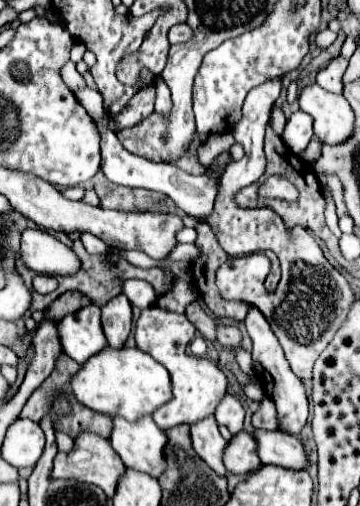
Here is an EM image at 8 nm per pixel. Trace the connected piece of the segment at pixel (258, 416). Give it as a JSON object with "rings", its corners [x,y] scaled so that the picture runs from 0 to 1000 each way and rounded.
{"rings":[[[736,787],[719,802],[719,810],[703,818],[703,842],[708,846],[731,846],[731,850],[775,850],[769,838],[769,810],[758,791]]]}

